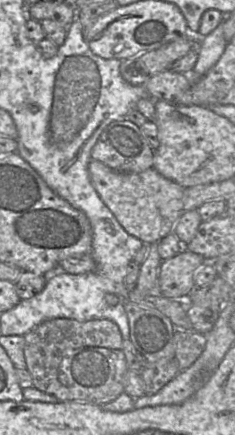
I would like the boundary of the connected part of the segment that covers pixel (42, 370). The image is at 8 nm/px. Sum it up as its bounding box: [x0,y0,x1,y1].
[24,318,128,406]

